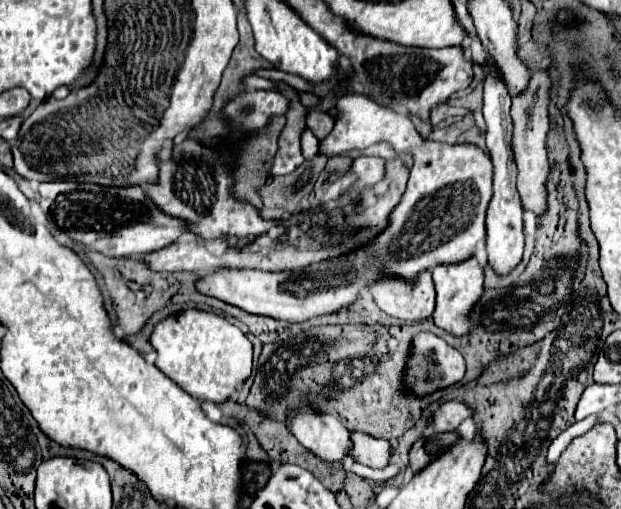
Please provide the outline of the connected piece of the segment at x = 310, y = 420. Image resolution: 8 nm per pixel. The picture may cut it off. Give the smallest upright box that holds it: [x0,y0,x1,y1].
[288,406,352,464]

